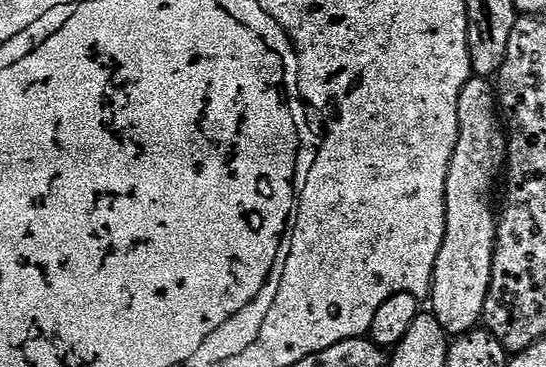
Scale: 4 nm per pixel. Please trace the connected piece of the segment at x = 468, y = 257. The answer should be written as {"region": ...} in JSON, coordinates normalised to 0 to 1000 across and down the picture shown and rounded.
{"region":[[[870,207],[857,215],[857,226],[846,240],[846,262],[839,262],[839,392],[832,403],[832,425],[824,436],[824,458],[817,480],[817,632],[810,654],[810,676],[802,687],[802,708],[791,722],[791,774],[788,801],[791,798],[791,834],[788,850],[802,872],[802,883],[810,883],[815,910],[833,916],[837,910],[852,910],[863,899],[874,896],[881,886],[886,861],[886,820],[894,804],[897,779],[897,752],[901,749],[901,687],[908,659],[908,610],[912,602],[910,575],[901,572],[901,515],[908,507],[908,482],[918,482],[919,466],[927,452],[930,425],[930,381],[927,373],[925,346],[919,341],[919,311],[912,297],[912,270],[908,262],[907,232],[892,213],[874,213]]]}

